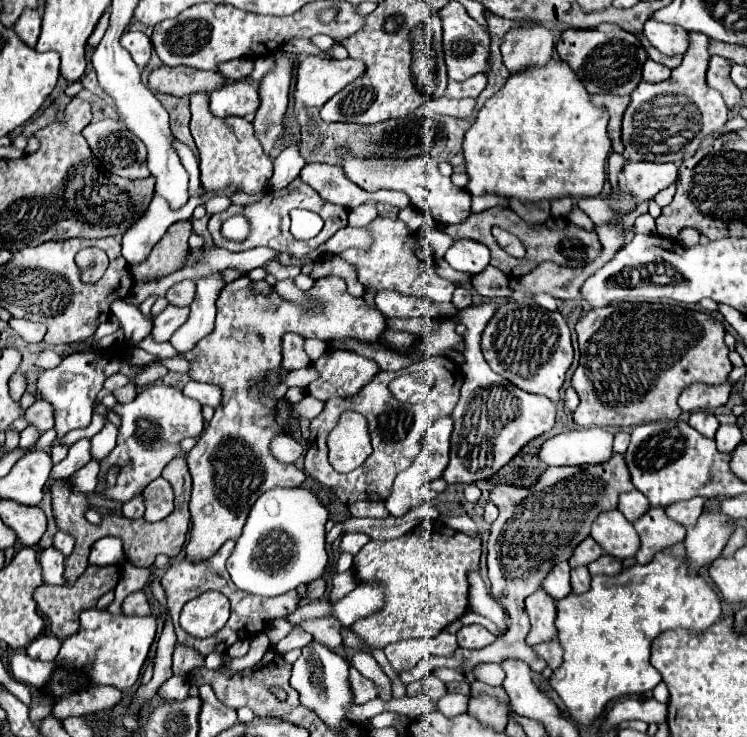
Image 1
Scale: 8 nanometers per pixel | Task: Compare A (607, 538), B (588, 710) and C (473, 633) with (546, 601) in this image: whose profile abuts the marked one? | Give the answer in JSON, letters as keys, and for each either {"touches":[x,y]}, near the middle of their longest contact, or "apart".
{"A":"apart","B":{"touches":[555,620]},"C":"apart"}

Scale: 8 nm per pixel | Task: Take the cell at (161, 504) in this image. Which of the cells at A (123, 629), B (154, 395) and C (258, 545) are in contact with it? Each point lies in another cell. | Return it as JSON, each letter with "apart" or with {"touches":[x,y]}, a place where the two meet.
{"A":"apart","B":{"touches":[149,483]},"C":"apart"}

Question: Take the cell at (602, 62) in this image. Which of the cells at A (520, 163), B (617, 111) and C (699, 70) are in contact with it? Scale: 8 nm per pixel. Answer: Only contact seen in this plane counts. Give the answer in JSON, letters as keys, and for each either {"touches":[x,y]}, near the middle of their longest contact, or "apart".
{"A":{"touches":[577,75]},"B":{"touches":[611,93]},"C":{"touches":[636,87]}}

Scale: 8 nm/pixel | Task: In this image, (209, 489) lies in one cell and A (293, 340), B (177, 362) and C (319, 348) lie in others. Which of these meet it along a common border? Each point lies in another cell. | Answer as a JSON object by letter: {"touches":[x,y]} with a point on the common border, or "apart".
{"A":{"touches":[281,344]},"B":{"touches":[188,362]},"C":{"touches":[319,339]}}

